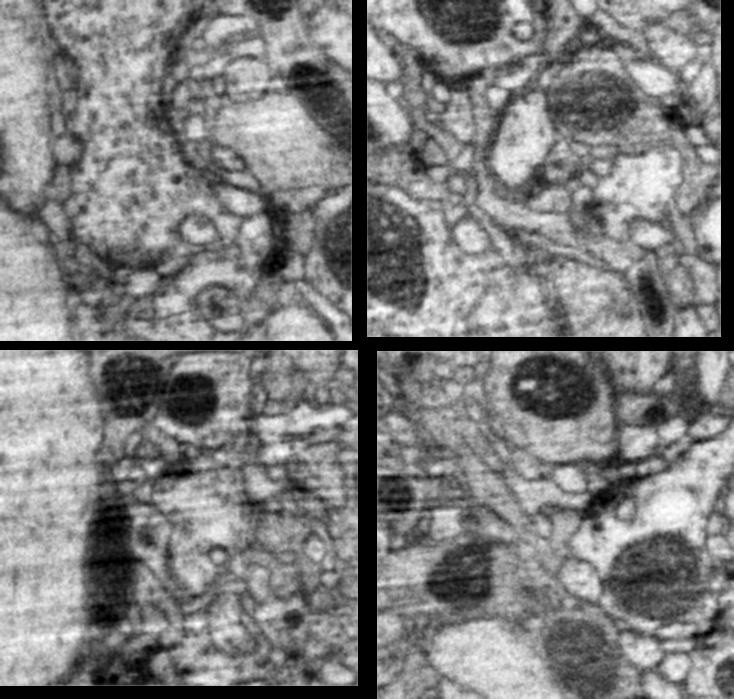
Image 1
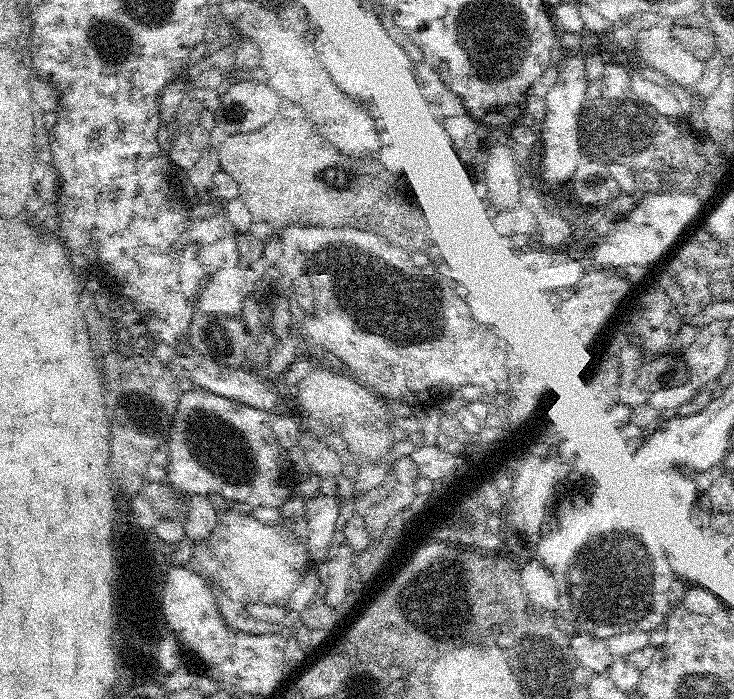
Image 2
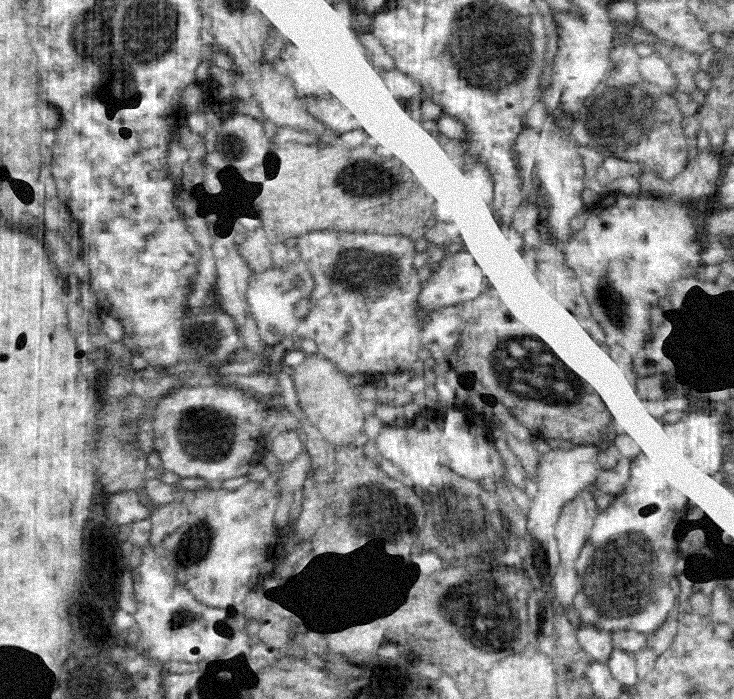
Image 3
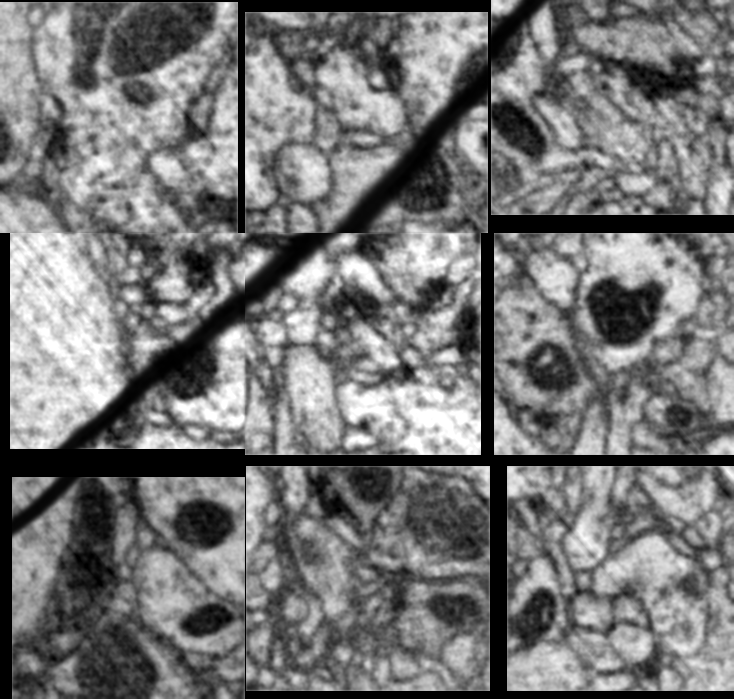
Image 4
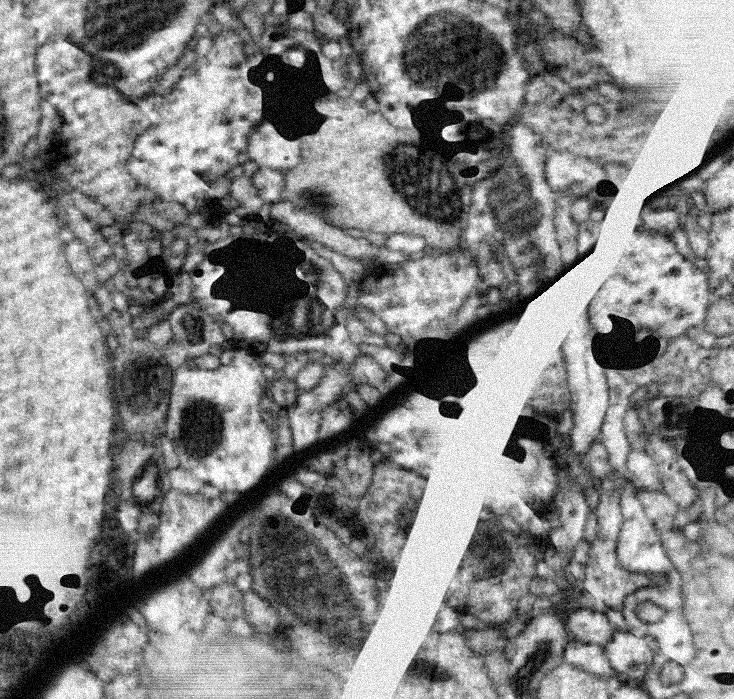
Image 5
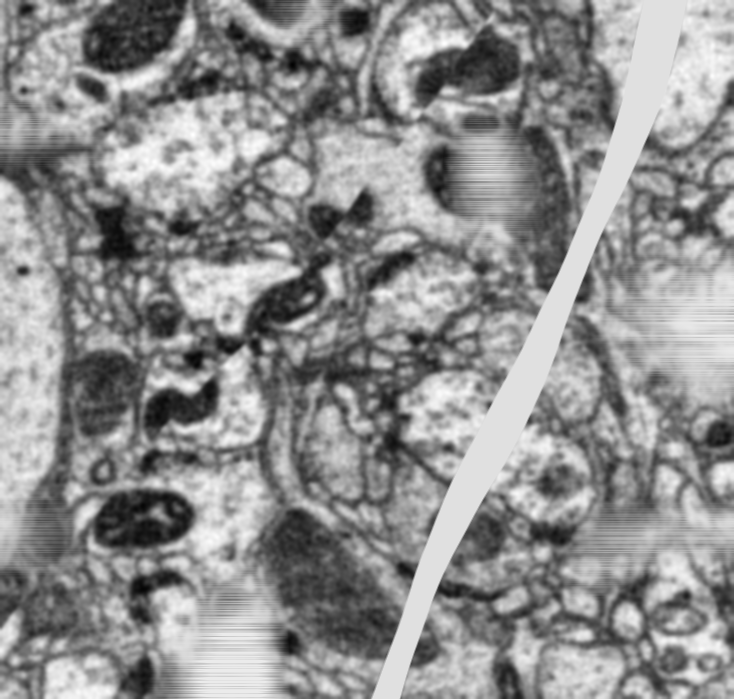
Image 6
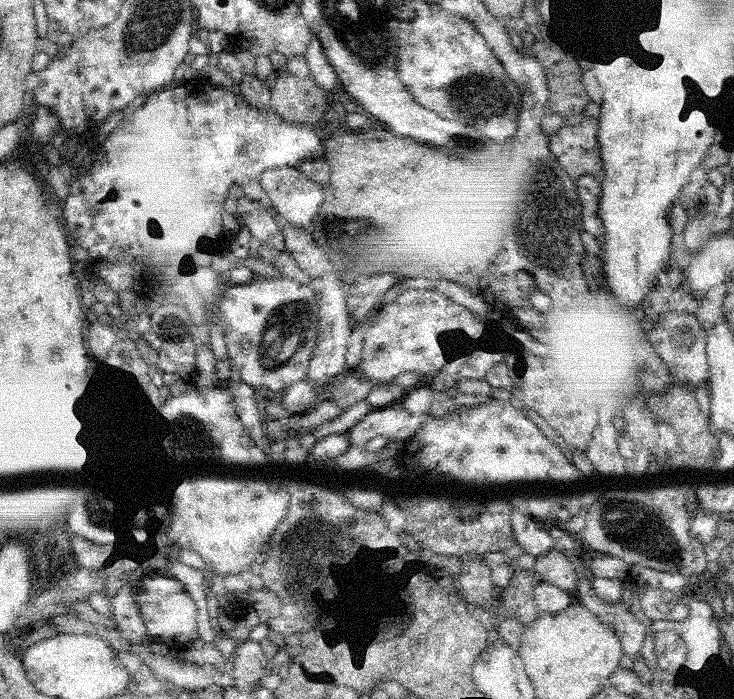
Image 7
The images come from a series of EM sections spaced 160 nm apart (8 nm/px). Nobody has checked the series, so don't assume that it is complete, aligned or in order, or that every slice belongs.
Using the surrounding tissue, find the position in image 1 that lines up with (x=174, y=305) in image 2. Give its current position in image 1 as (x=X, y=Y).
(x=166, y=278)

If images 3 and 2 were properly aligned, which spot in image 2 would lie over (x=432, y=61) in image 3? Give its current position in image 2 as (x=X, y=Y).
(x=443, y=62)

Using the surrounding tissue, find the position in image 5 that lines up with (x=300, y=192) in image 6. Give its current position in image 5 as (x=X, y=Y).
(x=295, y=172)

